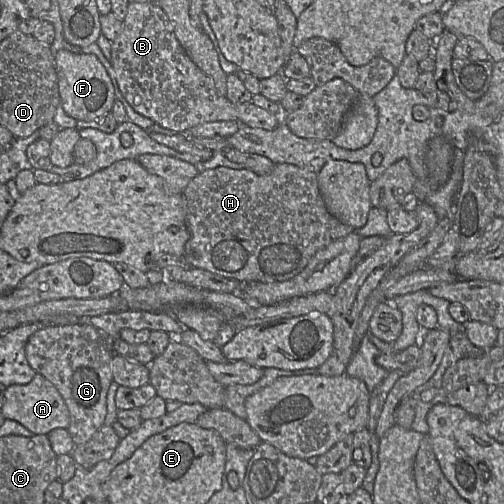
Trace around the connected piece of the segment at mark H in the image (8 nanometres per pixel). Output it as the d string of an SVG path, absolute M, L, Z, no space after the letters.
M288 163L275 164L271 173L263 176L246 168L224 166L199 172L182 193L190 234L185 244L184 258L195 268L235 279L240 283L283 282L297 276L319 250L355 230L327 210L319 191L317 175Z

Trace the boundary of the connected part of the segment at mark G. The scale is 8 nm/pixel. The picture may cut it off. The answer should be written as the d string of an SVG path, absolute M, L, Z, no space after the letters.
M89 323L66 326L45 326L32 334L26 344L26 358L37 374L51 382L62 395L69 413L67 428L75 446L87 442L103 425L107 414L107 394L113 382L111 340Z

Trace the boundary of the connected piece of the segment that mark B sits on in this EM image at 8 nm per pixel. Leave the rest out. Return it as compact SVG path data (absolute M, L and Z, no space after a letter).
M151 2L128 4L122 31L111 42L110 63L124 98L139 114L150 118L163 128L184 132L207 122L236 121L235 105L217 93L213 80L189 58L174 34L174 28L163 9Z

